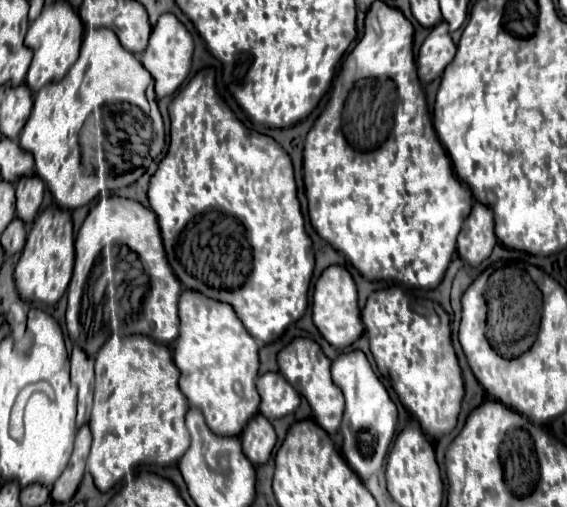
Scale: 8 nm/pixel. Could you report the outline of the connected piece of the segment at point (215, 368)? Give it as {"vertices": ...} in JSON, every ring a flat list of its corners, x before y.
{"vertices":[[186,290,180,296,180,336,174,342,172,356,180,370,180,392,192,408,204,414,210,430,222,436,240,436,260,406,260,394,254,386,258,344,234,316,234,310,228,304,218,304,218,300,206,300,206,296]]}

